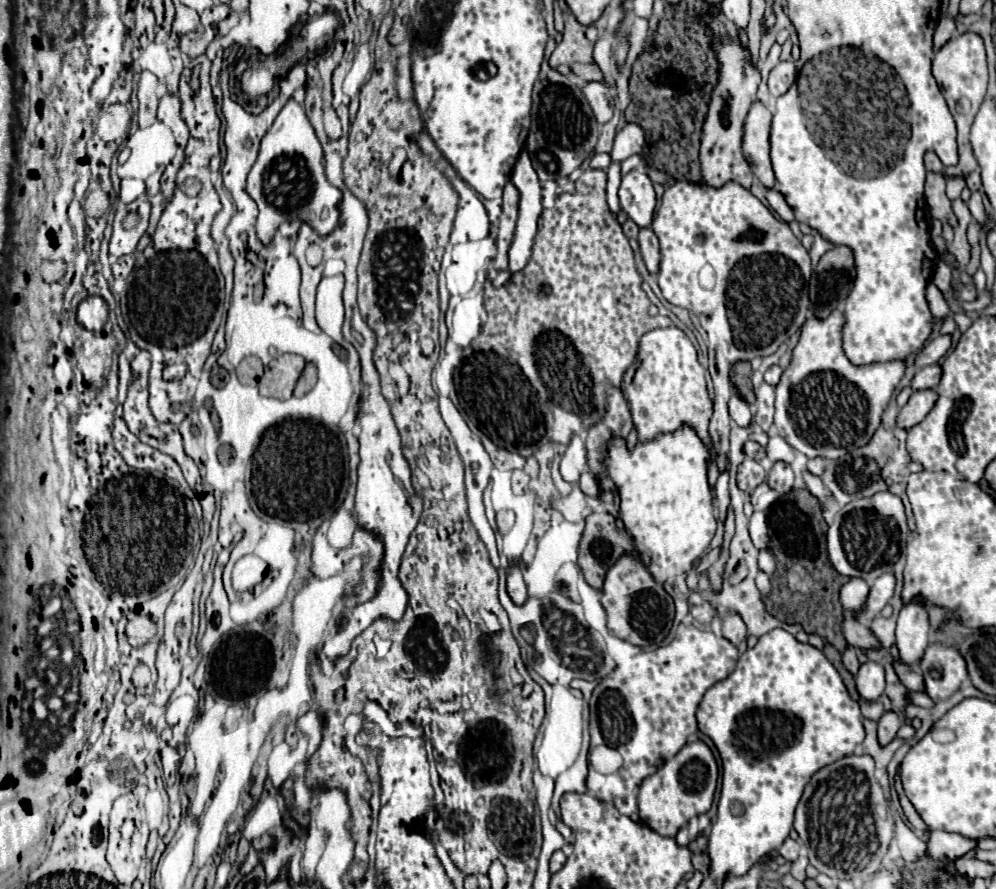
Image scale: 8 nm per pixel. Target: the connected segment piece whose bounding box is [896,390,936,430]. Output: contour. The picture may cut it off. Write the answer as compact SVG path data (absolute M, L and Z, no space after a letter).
M920 390L914 392L908 400L908 404L898 412L896 424L900 428L910 430L912 426L916 426L920 420L924 420L924 416L932 410L932 404L936 404L936 392L934 390Z

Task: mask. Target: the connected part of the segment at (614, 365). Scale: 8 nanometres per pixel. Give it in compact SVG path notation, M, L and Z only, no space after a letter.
M584 170L578 180L576 180L576 192L574 194L560 194L556 198L554 208L542 210L538 218L538 234L532 246L532 256L530 262L526 264L524 270L512 274L510 282L504 284L502 288L494 288L490 282L486 282L486 292L484 292L484 308L486 308L486 322L480 330L480 334L462 350L462 364L460 364L460 382L458 382L458 400L466 416L470 416L470 422L484 432L498 448L504 448L508 452L516 452L520 456L532 456L542 442L556 442L556 444L568 444L568 440L592 424L600 420L604 414L604 384L612 380L612 384L622 384L622 376L626 368L634 362L640 338L654 330L654 328L664 328L670 326L672 322L666 316L650 316L648 306L650 300L640 288L642 276L638 274L634 266L634 256L628 244L628 238L624 236L620 224L616 222L616 216L608 210L606 204L606 172L604 170Z

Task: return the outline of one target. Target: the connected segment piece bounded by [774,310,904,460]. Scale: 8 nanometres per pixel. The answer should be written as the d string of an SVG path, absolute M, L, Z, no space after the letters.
M832 312L826 320L810 318L802 326L802 336L792 352L792 362L776 386L774 424L778 434L808 458L840 458L868 444L880 426L880 416L888 406L900 378L904 362L868 364L856 368L842 350L840 328L844 314Z

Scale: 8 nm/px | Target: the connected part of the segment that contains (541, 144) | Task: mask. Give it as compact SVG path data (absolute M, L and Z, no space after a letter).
M550 70L546 80L538 80L532 94L532 126L526 140L532 166L540 180L570 176L588 158L598 140L598 126L582 90L566 76Z

